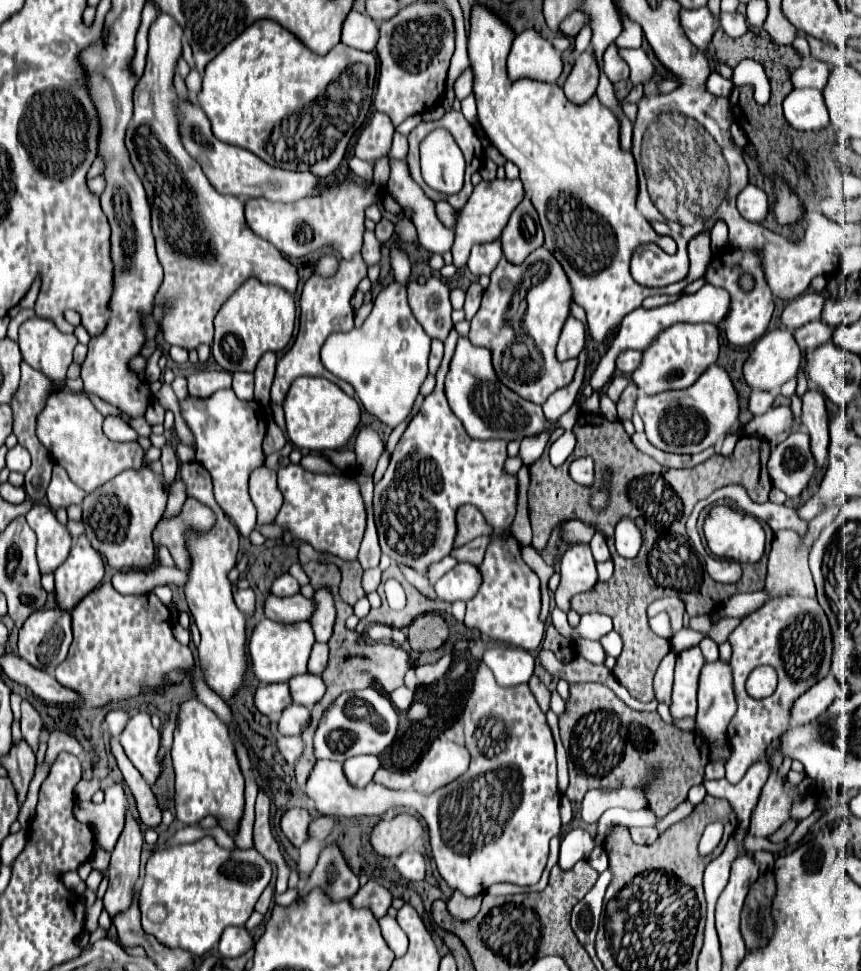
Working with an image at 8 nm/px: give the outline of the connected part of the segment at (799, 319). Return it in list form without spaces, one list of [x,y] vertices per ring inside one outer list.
[[[805,292],[803,296],[791,300],[785,310],[781,312],[781,324],[787,330],[797,330],[801,326],[805,326],[807,322],[819,320],[821,316],[821,308],[825,304],[825,296],[817,294],[817,292]]]

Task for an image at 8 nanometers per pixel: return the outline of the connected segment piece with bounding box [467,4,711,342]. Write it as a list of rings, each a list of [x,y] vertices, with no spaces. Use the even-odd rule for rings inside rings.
[[[475,6],[471,14],[471,32],[469,32],[469,60],[471,68],[475,72],[475,84],[473,92],[477,98],[477,116],[479,122],[491,140],[491,144],[513,164],[521,170],[521,182],[525,192],[529,192],[533,206],[539,212],[541,228],[545,232],[545,248],[559,260],[563,266],[571,290],[573,300],[585,310],[587,314],[587,326],[589,334],[595,342],[605,342],[611,332],[615,332],[621,324],[621,320],[641,306],[643,298],[653,294],[679,294],[689,282],[701,278],[701,272],[705,270],[705,260],[711,256],[711,238],[709,230],[699,232],[695,238],[689,240],[689,274],[685,276],[685,284],[671,284],[665,288],[647,288],[637,284],[631,278],[629,264],[631,256],[637,246],[641,244],[656,243],[668,254],[674,253],[675,241],[669,236],[657,236],[655,230],[651,230],[651,224],[641,216],[641,212],[635,206],[635,198],[639,192],[639,180],[637,180],[637,166],[631,152],[623,150],[619,144],[619,120],[617,116],[605,108],[597,96],[593,96],[589,102],[575,106],[569,104],[565,98],[563,88],[557,84],[541,84],[535,80],[519,80],[513,84],[505,76],[505,56],[509,54],[509,44],[513,42],[515,34],[511,28],[499,20],[489,8]],[[579,206],[591,210],[593,214],[579,214]]]

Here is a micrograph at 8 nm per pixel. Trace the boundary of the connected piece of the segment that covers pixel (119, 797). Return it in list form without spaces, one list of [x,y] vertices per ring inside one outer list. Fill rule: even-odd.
[[[111,784],[105,788],[105,802],[93,806],[85,816],[93,828],[96,842],[105,852],[113,850],[117,836],[121,834],[125,808],[127,798],[121,784]]]

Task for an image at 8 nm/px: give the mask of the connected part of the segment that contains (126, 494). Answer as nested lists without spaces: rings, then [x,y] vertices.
[[[149,448],[145,450],[143,464],[137,470],[125,470],[117,474],[113,480],[89,492],[83,500],[83,526],[85,536],[91,540],[93,548],[97,548],[111,568],[121,570],[123,566],[147,570],[155,564],[155,546],[151,534],[161,520],[167,504],[169,484],[161,474],[155,474],[149,464],[159,460],[161,450]]]

